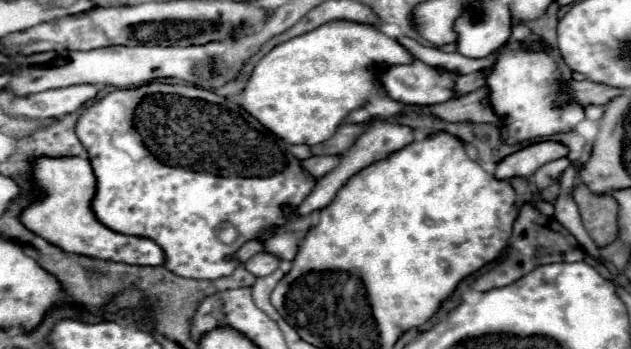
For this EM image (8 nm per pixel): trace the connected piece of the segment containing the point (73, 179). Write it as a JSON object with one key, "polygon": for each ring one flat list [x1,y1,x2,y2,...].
{"polygon":[[38,156,32,162,30,182,38,190,38,196,20,212,20,222,36,236,62,248,64,252,74,252,90,258,138,266,164,264,164,252,160,250,160,246,156,246,156,242,140,236,112,232,96,220,92,212,92,194,96,192,96,178,86,156]]}

